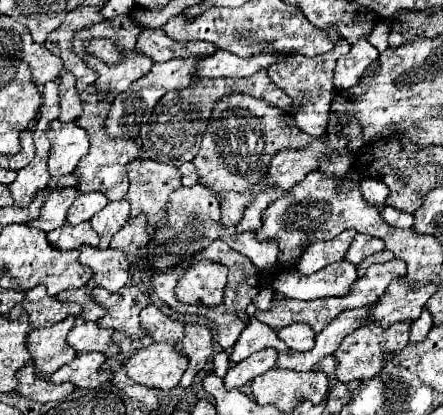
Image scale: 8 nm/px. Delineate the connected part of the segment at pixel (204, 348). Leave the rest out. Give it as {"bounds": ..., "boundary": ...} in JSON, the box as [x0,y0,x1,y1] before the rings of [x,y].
{"bounds":[177,324,213,388],"boundary":[[[187,324],[185,326],[185,338],[183,342],[177,346],[177,350],[181,354],[187,356],[189,360],[189,368],[185,370],[179,386],[181,388],[189,388],[195,374],[207,364],[207,358],[213,352],[213,342],[211,342],[211,330],[205,326],[197,326],[197,324]]]}

